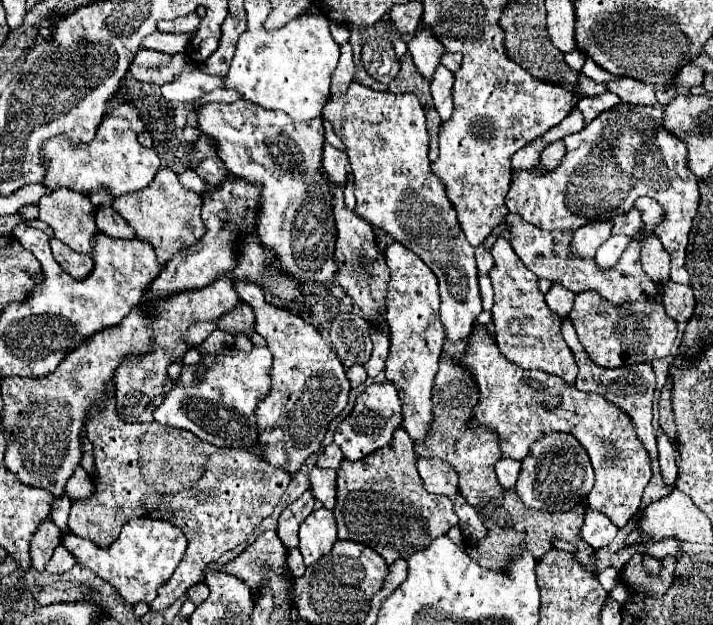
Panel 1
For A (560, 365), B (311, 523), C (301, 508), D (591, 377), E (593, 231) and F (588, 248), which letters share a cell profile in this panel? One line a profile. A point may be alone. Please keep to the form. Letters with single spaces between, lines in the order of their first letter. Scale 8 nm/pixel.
A
B
C
D
E F

